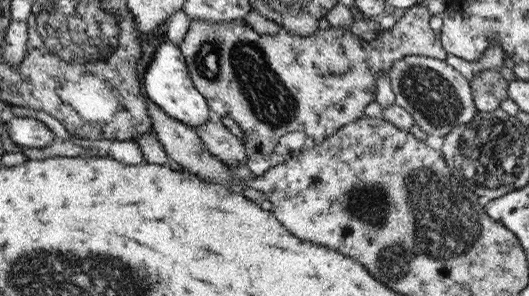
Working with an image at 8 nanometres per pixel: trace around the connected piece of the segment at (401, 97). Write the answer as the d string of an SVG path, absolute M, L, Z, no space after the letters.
M404 56L388 68L394 104L408 112L426 135L445 136L454 126L468 123L479 112L472 101L468 80L452 66L424 56Z

